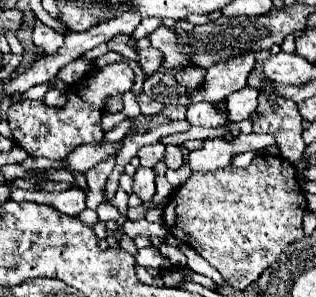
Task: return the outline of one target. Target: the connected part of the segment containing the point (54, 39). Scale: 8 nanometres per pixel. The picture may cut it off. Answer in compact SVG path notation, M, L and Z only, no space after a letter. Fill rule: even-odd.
M36 20L34 24L34 32L32 32L32 40L36 46L42 46L48 52L56 52L56 48L60 48L64 44L64 36L56 30L52 30L50 26L42 24L40 20Z

